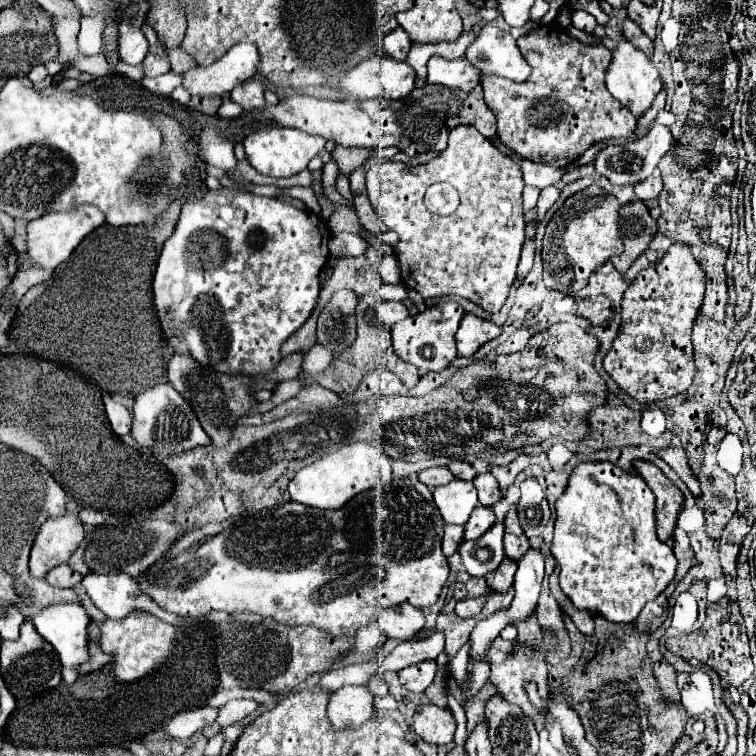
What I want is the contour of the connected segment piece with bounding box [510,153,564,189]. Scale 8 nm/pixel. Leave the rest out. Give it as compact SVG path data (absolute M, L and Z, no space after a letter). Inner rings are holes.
M516 153L510 155L512 161L516 161L524 173L524 183L526 185L534 185L534 187L548 187L548 185L556 185L560 181L560 177L564 175L564 169L554 167L554 165L538 165L532 163Z

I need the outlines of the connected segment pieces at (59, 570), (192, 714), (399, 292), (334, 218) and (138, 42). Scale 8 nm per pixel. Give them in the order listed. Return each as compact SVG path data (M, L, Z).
M62 563L46 573L46 581L52 583L54 587L76 587L82 581L82 577L80 573L72 571L66 563Z
M200 707L200 709L192 709L192 711L180 711L178 715L174 715L166 725L164 725L164 733L168 733L174 739L190 739L196 731L200 731L202 727L214 723L218 717L218 709L212 707Z
M384 283L378 289L378 295L382 295L388 301L404 301L404 299L408 299L404 285L388 285L388 283Z
M336 209L336 213L330 215L328 225L334 233L348 231L348 233L360 233L360 223L356 213L346 213L346 209Z
M120 23L120 59L130 65L140 65L148 53L148 41L138 27L130 23Z

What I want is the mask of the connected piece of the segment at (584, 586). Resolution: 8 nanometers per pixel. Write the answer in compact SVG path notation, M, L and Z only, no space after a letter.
M578 463L570 481L556 501L556 525L552 557L560 567L560 587L578 609L588 609L612 623L632 623L648 601L654 601L676 575L678 559L674 551L656 537L656 499L650 487L612 463Z

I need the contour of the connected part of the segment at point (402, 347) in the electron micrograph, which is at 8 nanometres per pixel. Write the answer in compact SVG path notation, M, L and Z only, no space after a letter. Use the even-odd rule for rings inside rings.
M444 301L440 305L428 307L418 315L410 315L392 327L394 351L400 359L416 365L420 371L442 371L456 357L454 333L464 315L464 307L456 301Z

